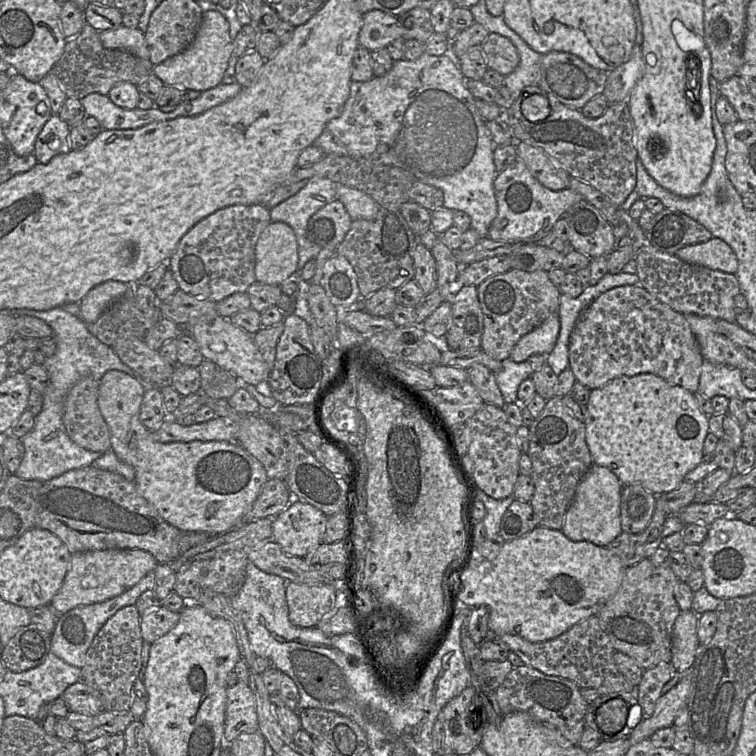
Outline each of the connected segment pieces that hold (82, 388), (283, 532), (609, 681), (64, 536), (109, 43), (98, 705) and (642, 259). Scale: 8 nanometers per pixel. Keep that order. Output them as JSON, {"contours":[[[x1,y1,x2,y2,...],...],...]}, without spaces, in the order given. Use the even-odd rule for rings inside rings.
{"contours":[[[85,376,72,386,64,402,63,424,75,444,104,454,111,450,111,433,98,406,99,385]],[[292,499,290,504,273,518,272,540,291,556,306,557,323,542,327,516,314,506]],[[591,616,572,626,561,636,546,642,532,643,519,636,493,637,509,652,516,653,526,666,545,675,568,679,582,689,596,689,599,693,634,694,636,688,620,673,615,662,615,649,602,630,597,616]],[[92,465,82,467,79,469,67,471,60,476,57,476,57,477,55,477,55,478,53,478,47,482,44,482,44,484,43,484,43,486,39,492,39,497,38,497,38,509,37,509,37,513,36,513,36,527,35,528,41,528,41,529,48,530,51,533,53,533,54,535,56,535,57,537,59,537,61,539,61,541,67,546,71,555,74,553,80,553,80,552,86,552,86,551,96,551,96,550,106,550,106,549,141,549,141,550,147,551,151,555,153,555,154,558,158,561,158,563,170,563,170,562,176,560,181,555,179,548,178,548,178,543,179,543,181,537,186,533,191,533,191,532,183,532,183,531,177,529,176,527,170,525,168,522,166,522,158,514,158,512,155,510,155,508,144,497,142,497,142,495,139,493,139,491,137,489,135,482,128,481,124,477,122,477,121,475,119,475,117,473,113,473,113,472,110,472,107,470,98,469,98,468,93,467]],[[120,25,116,29,100,31,99,36,105,48,125,50,143,59,150,57,145,34,138,27,128,28]],[[83,681,70,685,61,697,67,704,69,711,93,717,104,711,99,692]],[[644,243,635,255,637,275,646,290,673,310,684,315,696,314,727,322,734,322,737,316,734,297,740,293,735,274,712,270,705,266,691,264]]]}

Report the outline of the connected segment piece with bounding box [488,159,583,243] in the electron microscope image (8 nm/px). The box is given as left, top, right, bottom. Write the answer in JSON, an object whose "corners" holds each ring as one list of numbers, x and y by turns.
{"corners":[[519,159,496,176,494,191,498,212,488,229,488,237,507,243,537,243,569,207,583,199,570,188,553,191,544,187]]}

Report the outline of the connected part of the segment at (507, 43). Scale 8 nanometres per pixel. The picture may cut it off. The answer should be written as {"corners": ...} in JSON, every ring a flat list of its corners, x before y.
{"corners":[[489,33,480,45,488,69,506,76,513,72,519,64,519,53,510,39,498,33]]}

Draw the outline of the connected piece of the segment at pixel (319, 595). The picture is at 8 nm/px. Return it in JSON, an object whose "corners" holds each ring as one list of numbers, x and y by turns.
{"corners":[[286,585,285,597,290,622,298,627,316,627,321,619,336,606,334,585]]}

